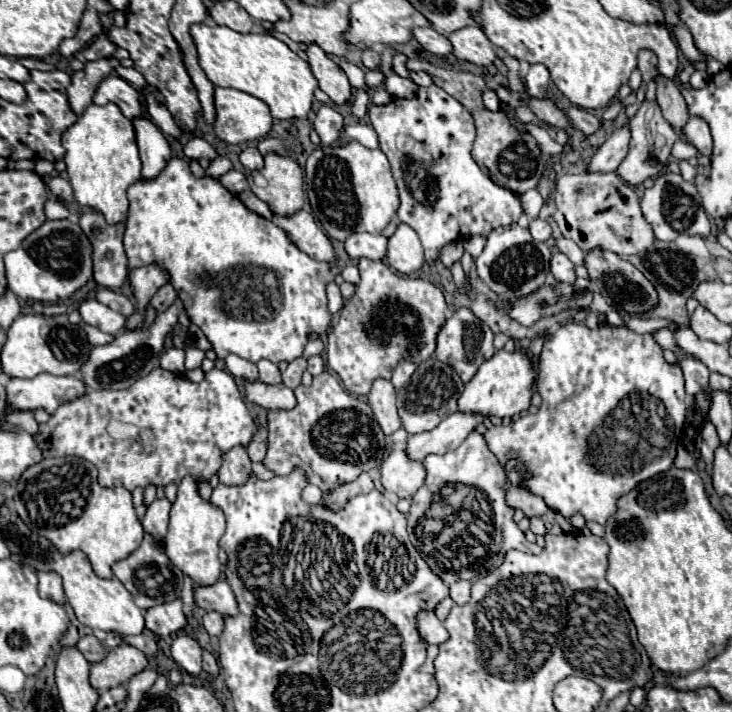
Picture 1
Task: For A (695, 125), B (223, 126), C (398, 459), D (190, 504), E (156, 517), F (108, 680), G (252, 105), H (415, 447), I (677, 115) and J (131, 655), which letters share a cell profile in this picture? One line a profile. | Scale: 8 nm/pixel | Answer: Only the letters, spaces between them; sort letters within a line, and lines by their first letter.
A
B G
C
D
E
F J
H
I

